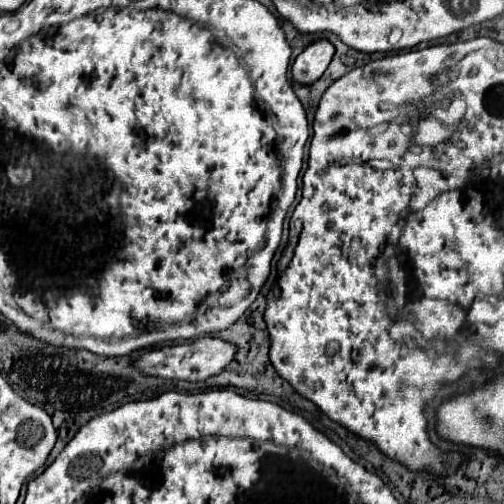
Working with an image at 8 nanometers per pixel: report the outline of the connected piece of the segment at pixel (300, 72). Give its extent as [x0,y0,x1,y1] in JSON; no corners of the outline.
[293,39,335,85]

